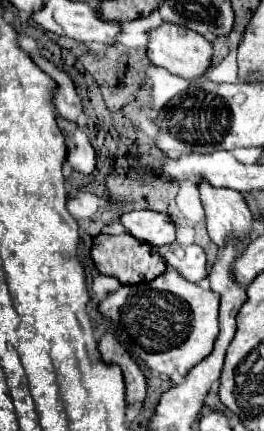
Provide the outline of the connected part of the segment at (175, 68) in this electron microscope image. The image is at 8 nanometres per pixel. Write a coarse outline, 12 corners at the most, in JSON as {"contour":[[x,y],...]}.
{"contour":[[164,23],[150,33],[148,59],[196,81],[212,65],[212,43]]}

